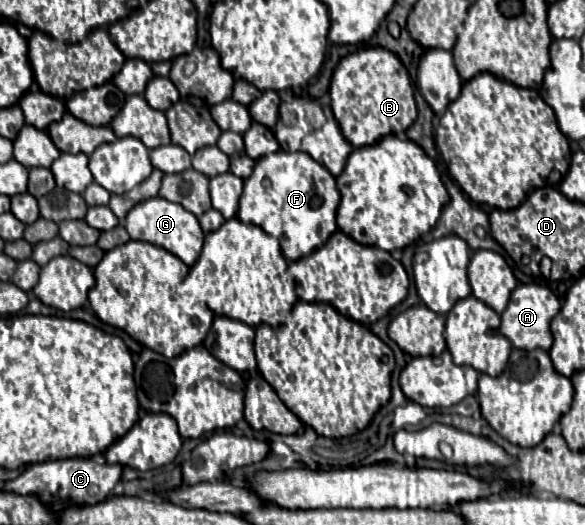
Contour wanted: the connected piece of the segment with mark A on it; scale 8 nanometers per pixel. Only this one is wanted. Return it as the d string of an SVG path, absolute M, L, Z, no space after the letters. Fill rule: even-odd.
M519 284L515 292L511 294L507 310L501 314L501 332L511 340L511 344L519 350L535 350L543 348L549 350L553 344L553 336L549 330L551 318L559 312L561 304L559 298L541 284Z

